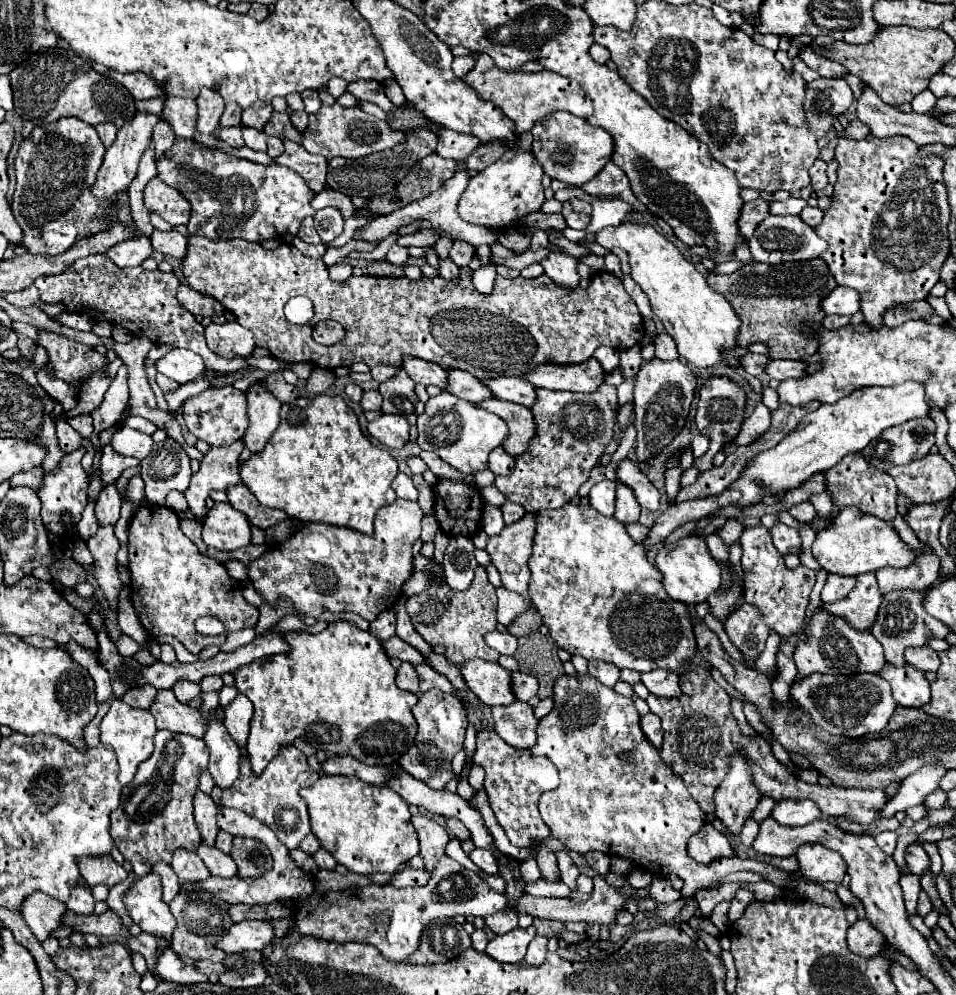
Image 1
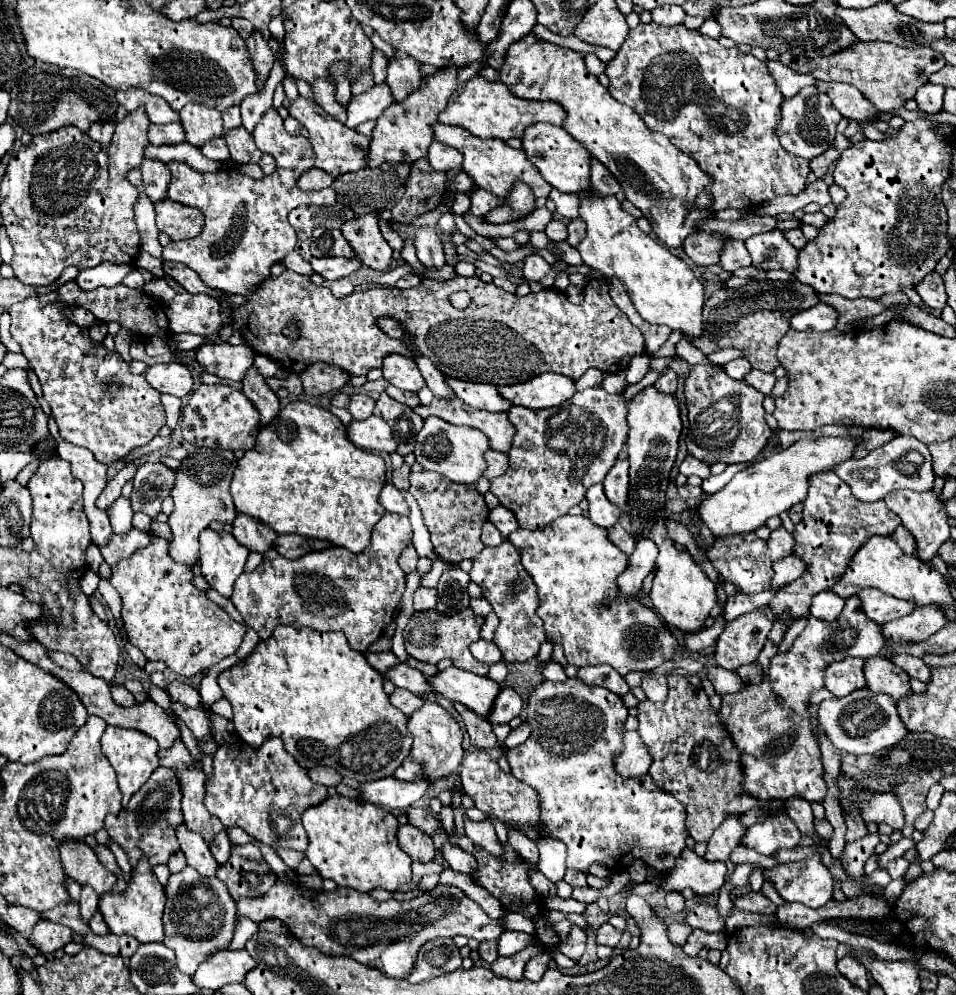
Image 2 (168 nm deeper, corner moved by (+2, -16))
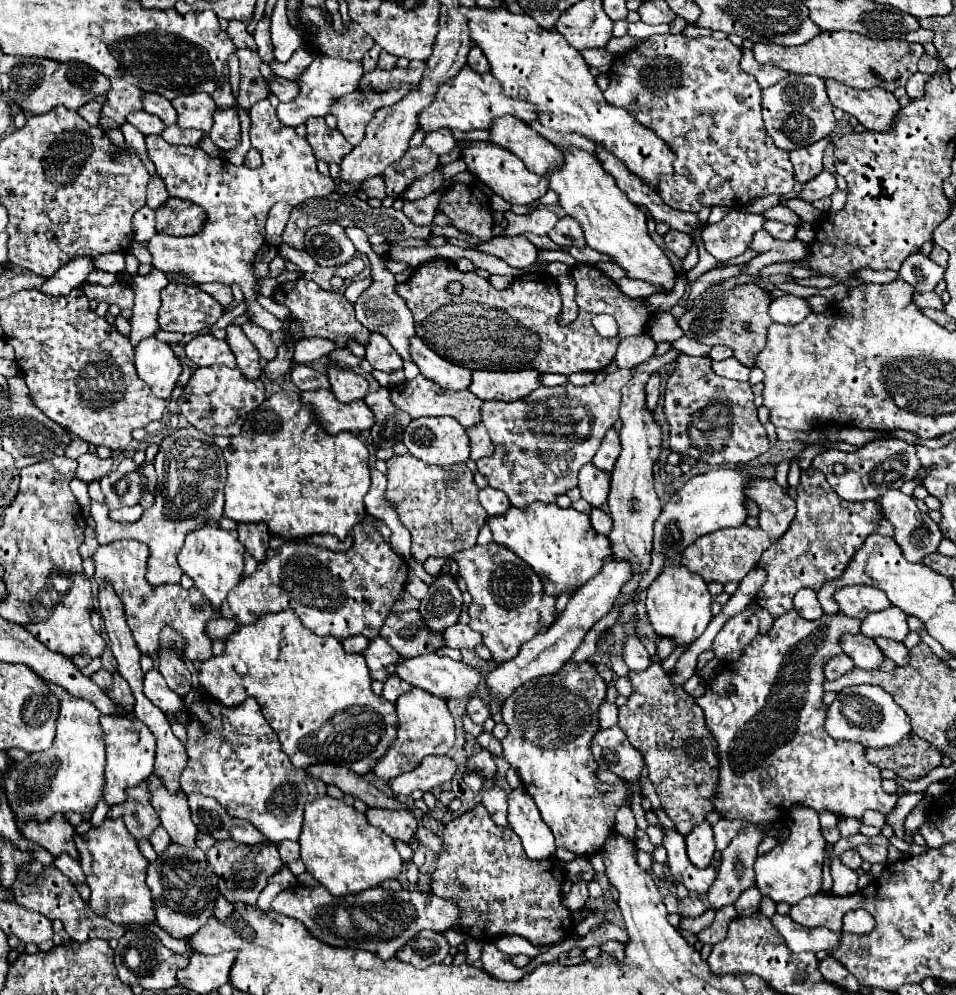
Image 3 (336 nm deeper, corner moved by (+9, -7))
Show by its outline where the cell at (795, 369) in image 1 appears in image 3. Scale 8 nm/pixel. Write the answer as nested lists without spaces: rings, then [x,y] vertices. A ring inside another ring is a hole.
[[[734,357],[724,359],[724,361],[712,361],[712,367],[714,367],[716,375],[728,377],[728,379],[736,379],[736,381],[748,381],[750,379],[750,367],[744,367]]]

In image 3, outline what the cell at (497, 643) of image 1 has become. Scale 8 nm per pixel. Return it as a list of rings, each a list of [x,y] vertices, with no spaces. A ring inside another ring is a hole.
[[[462,623],[448,627],[446,633],[444,633],[444,639],[446,639],[446,647],[460,649],[460,651],[464,651],[464,649],[472,651],[472,649],[476,649],[484,643],[482,633],[472,631],[468,625],[462,625]]]

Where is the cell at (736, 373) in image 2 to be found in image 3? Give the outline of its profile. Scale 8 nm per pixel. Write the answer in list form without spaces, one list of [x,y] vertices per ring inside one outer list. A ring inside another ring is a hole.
[[[714,345],[712,351],[710,351],[712,361],[724,361],[724,359],[728,359],[732,355],[734,355],[734,351],[730,347],[726,347],[726,345]]]

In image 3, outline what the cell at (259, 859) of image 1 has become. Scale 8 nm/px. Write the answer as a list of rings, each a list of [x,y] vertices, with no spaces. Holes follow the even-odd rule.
[[[226,839],[226,841],[216,841],[216,845],[206,853],[206,857],[210,867],[218,875],[220,893],[230,903],[244,903],[244,905],[256,905],[256,899],[260,891],[266,887],[268,877],[282,867],[276,843],[266,843],[266,847],[250,847],[250,845],[234,843],[232,839]]]

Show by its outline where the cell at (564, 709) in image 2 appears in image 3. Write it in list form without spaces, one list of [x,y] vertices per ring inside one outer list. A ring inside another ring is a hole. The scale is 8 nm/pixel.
[[[568,661],[556,675],[536,677],[520,685],[502,705],[502,717],[508,725],[508,735],[502,739],[502,757],[518,771],[524,789],[534,799],[542,819],[548,823],[556,837],[560,849],[572,851],[578,857],[590,857],[600,853],[610,831],[614,813],[622,807],[624,801],[632,801],[634,791],[632,783],[622,779],[620,783],[610,785],[610,791],[598,791],[598,763],[590,751],[590,741],[600,729],[598,709],[606,701],[606,683],[598,675],[596,667],[588,661],[574,663]]]

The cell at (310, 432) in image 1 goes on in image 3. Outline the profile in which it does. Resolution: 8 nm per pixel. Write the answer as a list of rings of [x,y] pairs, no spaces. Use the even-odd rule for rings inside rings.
[[[296,391],[274,393],[246,417],[242,433],[232,437],[230,445],[224,449],[224,459],[228,465],[228,479],[224,487],[226,517],[234,519],[236,523],[262,521],[268,525],[270,533],[284,539],[330,533],[340,541],[344,541],[350,529],[366,517],[364,495],[370,489],[370,453],[366,445],[354,433],[330,435],[322,431],[324,427],[314,417],[316,415],[310,405],[302,403]]]

